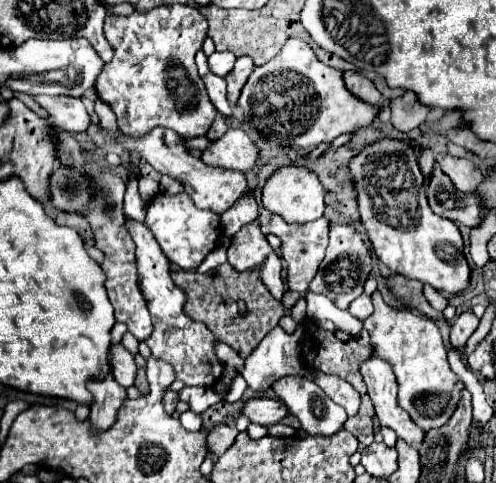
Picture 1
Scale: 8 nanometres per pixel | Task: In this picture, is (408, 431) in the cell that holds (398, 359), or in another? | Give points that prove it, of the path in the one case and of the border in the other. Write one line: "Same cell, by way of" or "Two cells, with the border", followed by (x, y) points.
Two cells, with the border (374, 350), (381, 359), (390, 364), (394, 371), (399, 386), (398, 404), (408, 412), (410, 418), (420, 428), (427, 431)

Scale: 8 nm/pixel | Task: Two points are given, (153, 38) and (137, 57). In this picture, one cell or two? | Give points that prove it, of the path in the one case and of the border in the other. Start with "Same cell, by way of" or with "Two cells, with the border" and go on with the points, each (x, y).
Same cell, by way of (151, 51), (141, 53)

